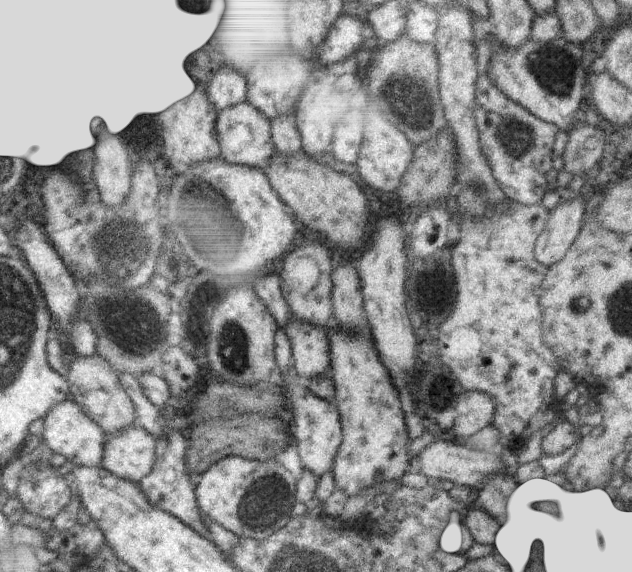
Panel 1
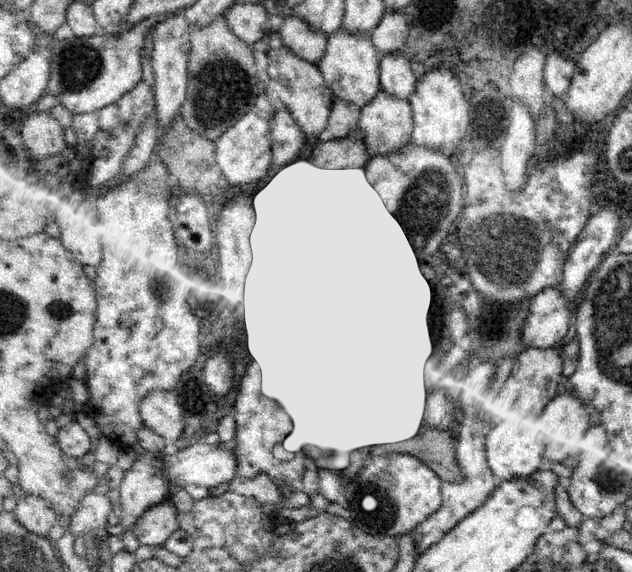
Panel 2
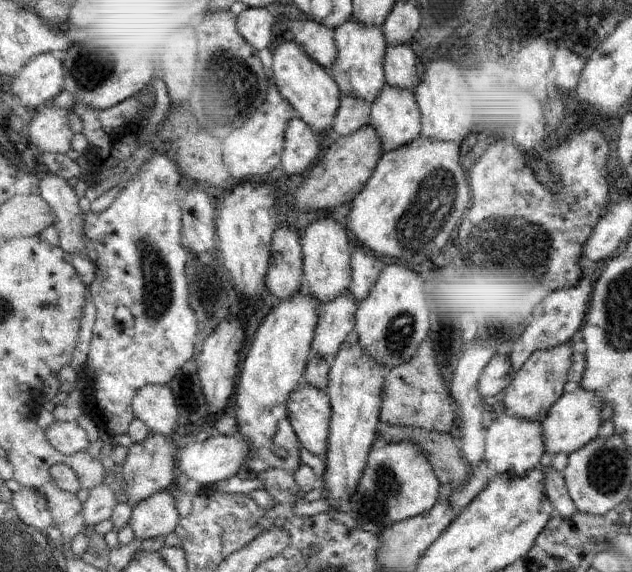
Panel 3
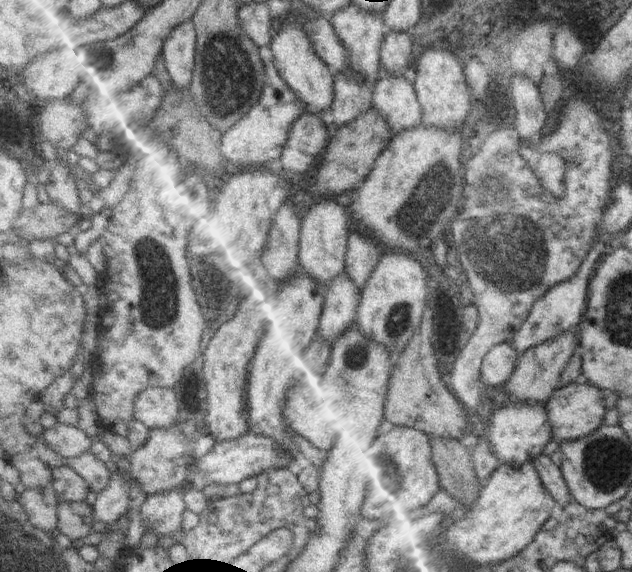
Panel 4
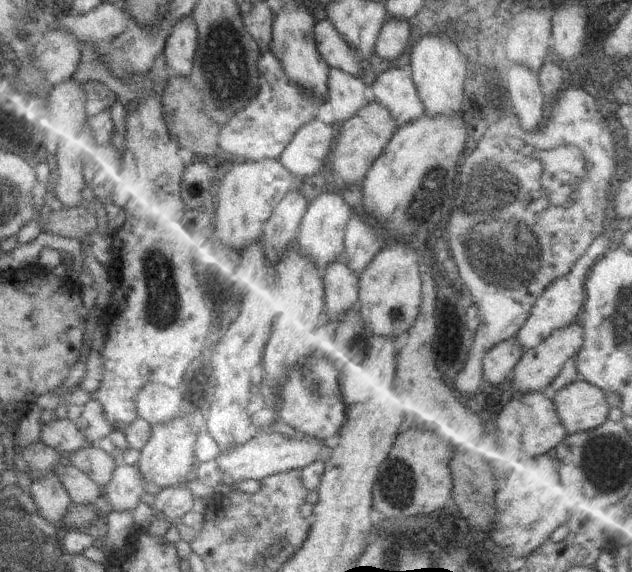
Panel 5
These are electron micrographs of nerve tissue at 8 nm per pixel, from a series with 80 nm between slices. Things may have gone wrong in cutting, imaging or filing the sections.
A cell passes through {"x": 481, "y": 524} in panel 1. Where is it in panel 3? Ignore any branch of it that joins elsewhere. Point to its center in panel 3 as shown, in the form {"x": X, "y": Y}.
{"x": 158, "y": 516}

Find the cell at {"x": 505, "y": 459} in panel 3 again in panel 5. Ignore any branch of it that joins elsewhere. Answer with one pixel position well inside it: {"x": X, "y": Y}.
{"x": 530, "y": 426}

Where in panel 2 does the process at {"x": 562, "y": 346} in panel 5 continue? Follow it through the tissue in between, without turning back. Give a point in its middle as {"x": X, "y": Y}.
{"x": 536, "y": 378}

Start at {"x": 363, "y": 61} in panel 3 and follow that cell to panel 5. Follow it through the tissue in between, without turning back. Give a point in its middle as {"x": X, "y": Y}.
{"x": 361, "y": 21}

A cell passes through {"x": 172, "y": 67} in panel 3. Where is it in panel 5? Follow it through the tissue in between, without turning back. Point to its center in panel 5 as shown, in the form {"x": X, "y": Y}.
{"x": 181, "y": 48}

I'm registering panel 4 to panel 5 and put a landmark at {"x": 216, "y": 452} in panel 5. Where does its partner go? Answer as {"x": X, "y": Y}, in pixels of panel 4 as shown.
{"x": 213, "y": 452}

